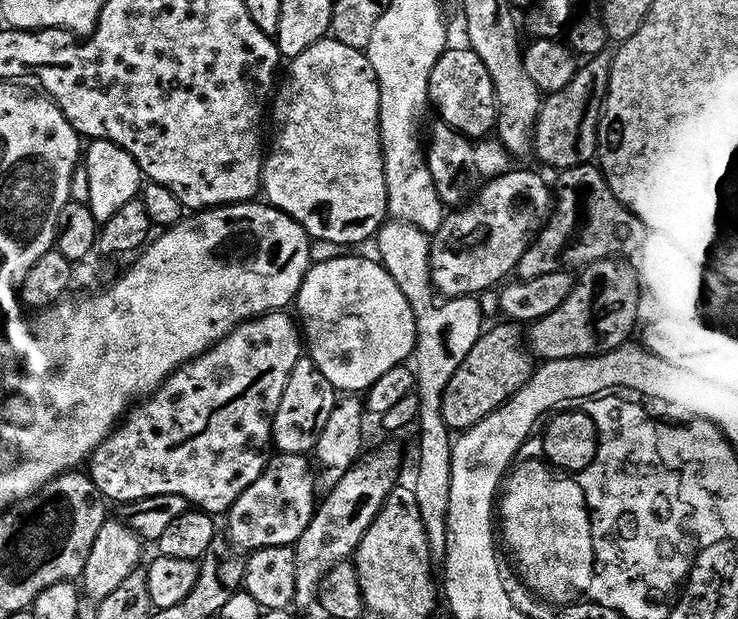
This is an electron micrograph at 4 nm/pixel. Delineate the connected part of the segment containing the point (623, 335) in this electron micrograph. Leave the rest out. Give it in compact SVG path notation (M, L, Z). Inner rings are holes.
M613 258L585 264L579 272L562 306L550 310L540 320L531 321L529 328L532 329L527 329L527 347L541 361L597 356L621 347L631 337L628 335L636 324L636 307L642 297L635 267L623 259Z

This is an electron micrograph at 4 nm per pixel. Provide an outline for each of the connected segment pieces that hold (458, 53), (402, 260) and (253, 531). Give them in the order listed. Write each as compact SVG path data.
M445 48L444 53L434 62L434 70L430 70L428 98L431 107L443 123L450 125L469 138L484 136L496 126L496 104L494 85L490 80L485 63L478 58L472 48L452 50Z
M387 219L383 224L380 225L379 230L376 231L374 237L374 245L376 244L375 255L378 257L379 263L383 264L385 270L391 274L395 282L398 284L402 294L406 295L407 302L410 303L410 308L414 311L415 318L415 330L416 330L416 344L415 350L412 355L412 369L416 374L416 395L419 398L419 414L416 419L416 427L418 426L418 464L416 466L416 472L414 474L414 482L411 483L411 490L415 494L415 501L418 503L418 512L422 517L422 524L426 527L427 544L430 546L431 558L434 562L443 561L446 552L446 546L448 545L448 512L449 512L449 498L450 498L450 474L452 473L452 434L450 429L445 425L444 419L441 414L441 398L444 393L446 383L449 382L450 377L454 374L454 371L462 364L462 359L466 358L469 354L470 349L474 346L474 343L481 336L484 331L484 325L482 325L482 310L477 297L471 296L453 296L441 301L438 304L434 302L436 299L434 289L432 287L431 279L431 268L429 266L429 246L431 244L429 233L422 231L418 226L414 226L410 222L402 222L401 220Z
M305 453L269 455L268 465L238 494L227 510L228 533L226 539L233 549L247 554L266 546L292 546L306 530L318 503L317 473L313 461Z

